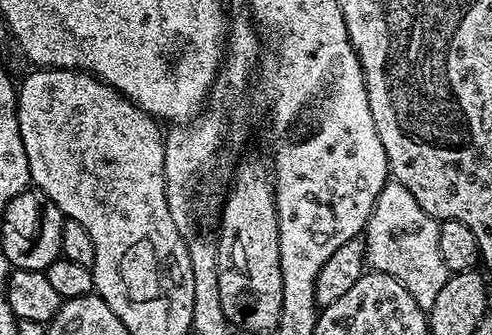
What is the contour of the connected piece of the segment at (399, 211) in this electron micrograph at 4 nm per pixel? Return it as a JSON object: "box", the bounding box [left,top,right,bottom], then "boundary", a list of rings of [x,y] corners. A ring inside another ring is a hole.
{"box":[365,181,449,312],"boundary":[[[388,181],[377,196],[377,204],[367,221],[365,231],[365,262],[372,271],[393,276],[417,300],[419,307],[429,312],[437,292],[447,283],[449,271],[441,260],[441,247],[437,244],[439,222],[413,200],[413,192],[399,182]]]}

